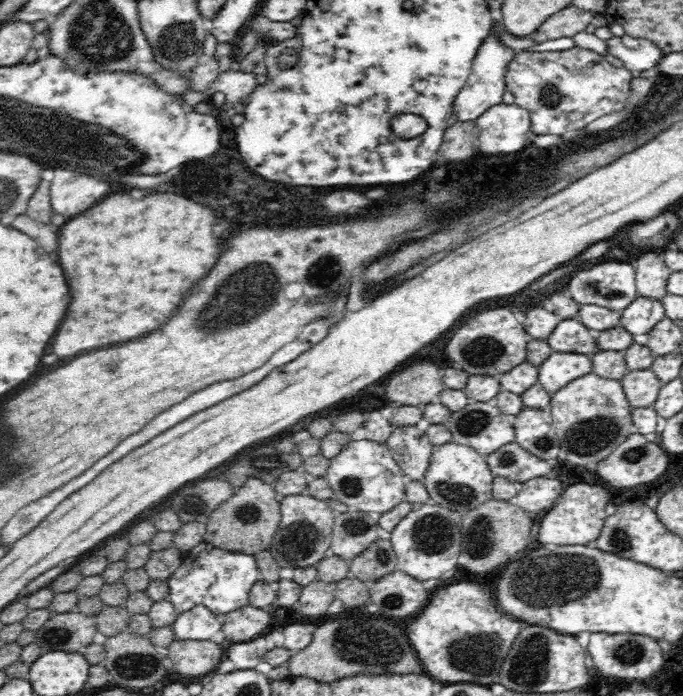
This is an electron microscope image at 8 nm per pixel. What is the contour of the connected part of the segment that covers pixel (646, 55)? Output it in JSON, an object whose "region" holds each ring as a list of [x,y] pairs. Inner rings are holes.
{"region":[[[627,33],[623,36],[612,36],[606,40],[606,54],[611,54],[622,61],[623,67],[628,71],[650,72],[658,70],[660,61],[664,58],[665,52],[651,40],[645,38],[634,38]]]}

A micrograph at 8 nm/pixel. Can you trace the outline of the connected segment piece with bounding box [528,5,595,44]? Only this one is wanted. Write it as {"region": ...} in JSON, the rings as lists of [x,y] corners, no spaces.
{"region":[[[568,6],[560,12],[548,17],[534,33],[528,37],[534,40],[535,44],[556,40],[556,38],[572,38],[578,32],[585,30],[595,14],[586,10],[580,10],[574,6]]]}

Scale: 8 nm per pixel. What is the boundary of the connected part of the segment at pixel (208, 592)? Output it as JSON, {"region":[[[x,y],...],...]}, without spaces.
{"region":[[[203,540],[184,553],[182,564],[170,575],[170,578],[167,578],[169,592],[166,599],[174,605],[178,614],[187,612],[195,606],[204,605],[215,615],[223,617],[226,613],[231,613],[232,610],[249,605],[250,589],[259,579],[259,568],[252,555],[216,548]]]}

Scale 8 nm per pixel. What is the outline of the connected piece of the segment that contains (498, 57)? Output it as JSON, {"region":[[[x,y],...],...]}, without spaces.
{"region":[[[491,33],[484,39],[483,44],[477,50],[472,74],[468,77],[464,88],[458,93],[453,106],[453,114],[458,116],[458,121],[475,121],[491,106],[503,103],[502,96],[507,91],[505,77],[508,72],[508,63],[515,54],[515,50],[505,45],[495,33]]]}

